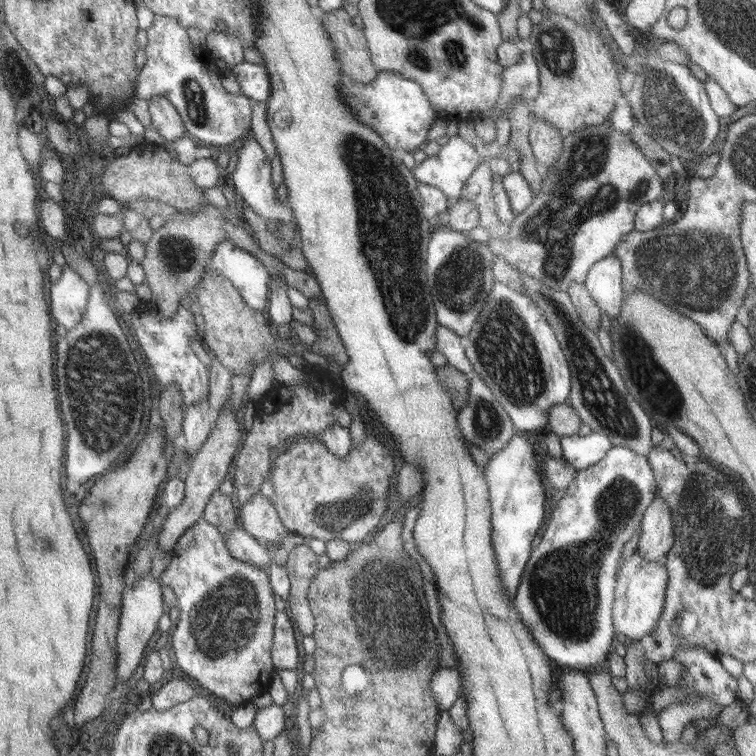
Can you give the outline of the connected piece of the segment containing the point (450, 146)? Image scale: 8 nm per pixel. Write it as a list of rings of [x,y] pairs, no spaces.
[[[457,134],[449,138],[438,154],[427,157],[413,169],[420,182],[439,188],[455,201],[481,161],[474,144]]]

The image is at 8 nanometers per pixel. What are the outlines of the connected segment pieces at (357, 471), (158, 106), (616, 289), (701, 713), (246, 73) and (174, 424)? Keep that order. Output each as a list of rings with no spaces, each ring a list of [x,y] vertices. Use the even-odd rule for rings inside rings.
[[[368,432],[365,441],[344,457],[333,454],[319,438],[297,437],[279,450],[269,479],[274,484],[281,521],[290,533],[323,541],[342,539],[354,545],[376,532],[388,508],[388,490],[394,476],[394,456]]]
[[[158,96],[149,98],[147,101],[151,118],[150,127],[157,130],[160,136],[168,142],[187,136],[184,130],[184,119],[169,99]]]
[[[613,253],[597,262],[589,272],[584,286],[594,302],[612,318],[618,318],[624,299],[621,262]]]
[[[698,700],[693,704],[672,703],[658,713],[658,724],[663,732],[663,742],[670,744],[680,742],[681,733],[690,722],[698,718],[720,716],[722,708],[709,700]]]
[[[218,58],[218,66],[234,73],[242,94],[258,102],[266,102],[271,93],[271,82],[264,65],[242,61],[230,68],[225,60]]]
[[[176,385],[164,388],[160,396],[160,407],[158,408],[163,423],[160,429],[166,431],[166,438],[172,442],[181,434],[183,420],[182,395]]]

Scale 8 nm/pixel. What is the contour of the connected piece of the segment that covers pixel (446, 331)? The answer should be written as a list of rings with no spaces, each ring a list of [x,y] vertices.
[[[439,324],[437,326],[436,336],[436,352],[443,354],[447,358],[449,366],[459,369],[466,376],[474,371],[470,360],[466,356],[465,349],[460,344],[461,337],[456,334],[456,331]]]

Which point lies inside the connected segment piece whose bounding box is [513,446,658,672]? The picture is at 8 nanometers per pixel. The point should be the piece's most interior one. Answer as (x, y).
(565, 598)

